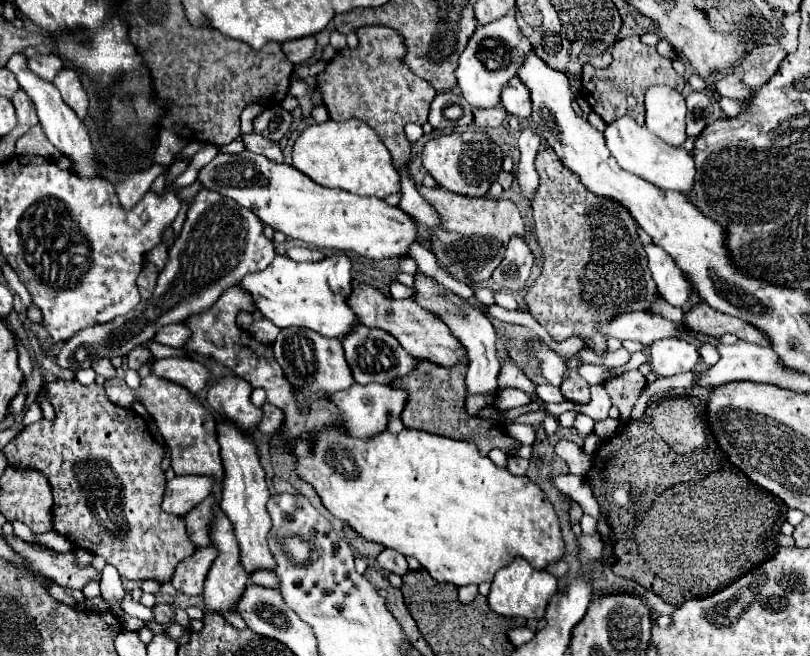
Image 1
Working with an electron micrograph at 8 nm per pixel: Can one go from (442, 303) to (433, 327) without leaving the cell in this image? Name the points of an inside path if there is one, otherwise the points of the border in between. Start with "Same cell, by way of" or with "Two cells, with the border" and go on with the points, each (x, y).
Two cells, with the border (414, 297), (424, 310), (432, 312), (434, 316), (444, 321), (444, 324), (448, 326), (452, 334), (460, 341), (465, 351)

